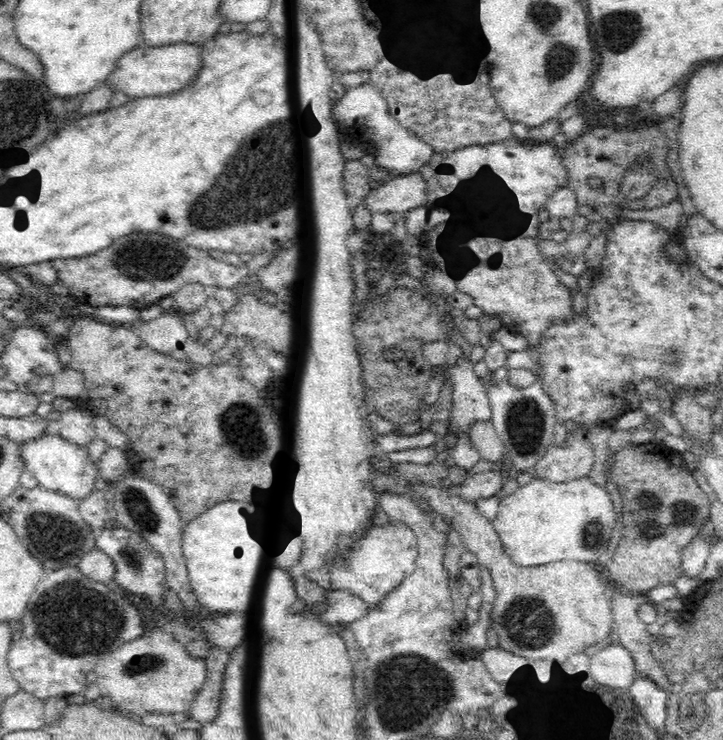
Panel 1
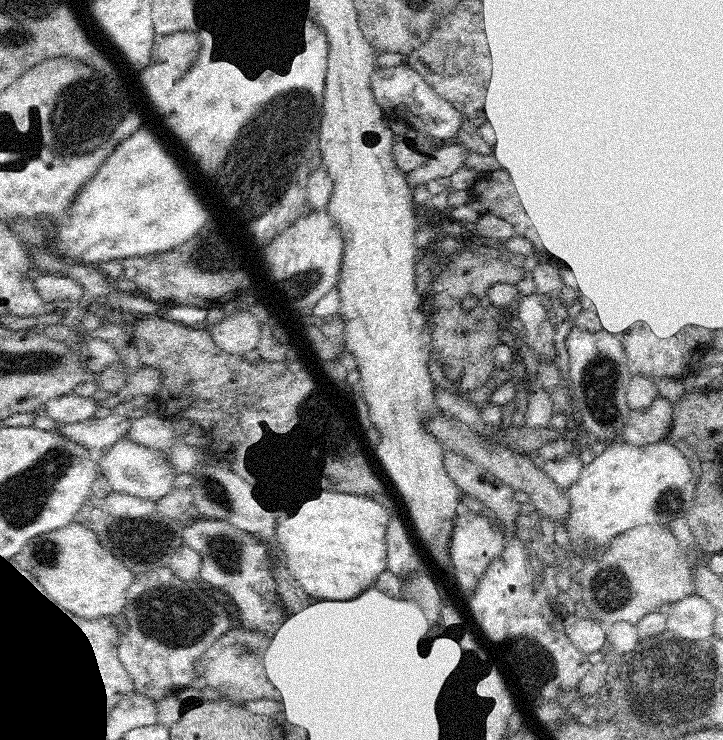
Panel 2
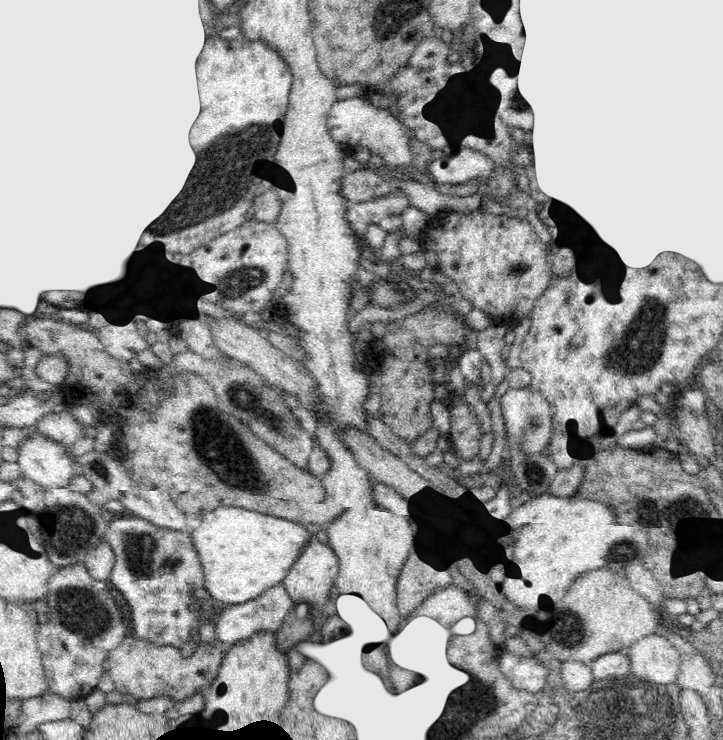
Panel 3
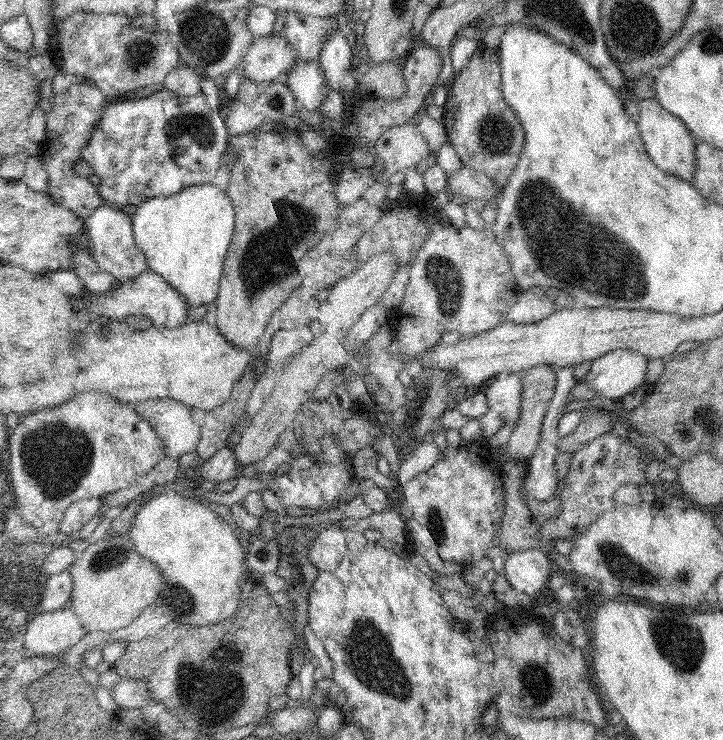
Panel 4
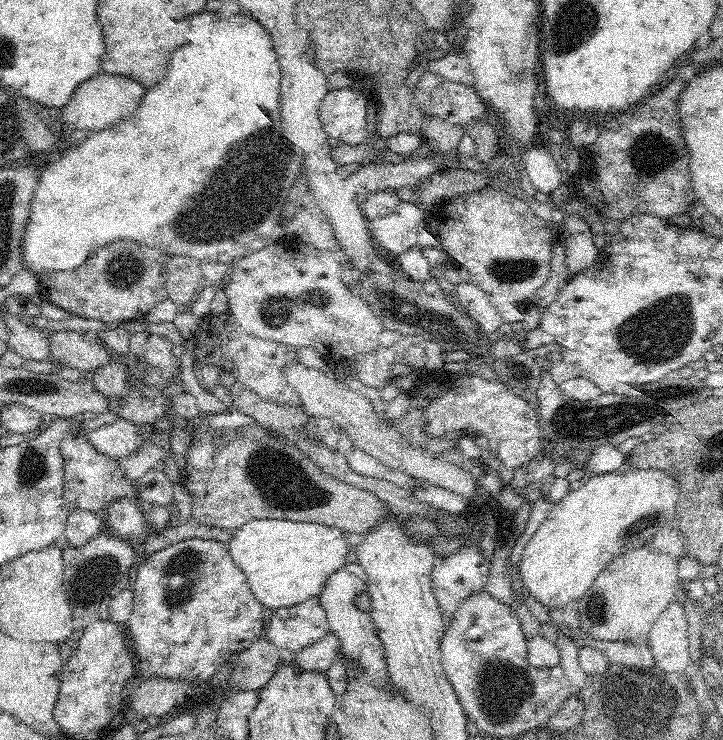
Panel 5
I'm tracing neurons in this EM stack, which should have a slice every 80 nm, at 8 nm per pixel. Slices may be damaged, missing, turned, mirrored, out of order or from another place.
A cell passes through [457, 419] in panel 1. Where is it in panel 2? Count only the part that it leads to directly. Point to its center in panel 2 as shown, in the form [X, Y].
[540, 331]

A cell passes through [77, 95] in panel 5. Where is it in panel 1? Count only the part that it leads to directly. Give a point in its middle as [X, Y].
[150, 71]

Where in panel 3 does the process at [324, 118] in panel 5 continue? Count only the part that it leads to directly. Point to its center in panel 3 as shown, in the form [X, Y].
[354, 123]

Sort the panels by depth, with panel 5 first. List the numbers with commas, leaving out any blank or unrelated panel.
5, 4, 3, 2, 1

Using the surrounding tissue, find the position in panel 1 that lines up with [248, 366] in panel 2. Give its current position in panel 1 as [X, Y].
[174, 370]

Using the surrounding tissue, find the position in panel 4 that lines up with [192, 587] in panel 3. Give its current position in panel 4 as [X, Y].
[153, 175]

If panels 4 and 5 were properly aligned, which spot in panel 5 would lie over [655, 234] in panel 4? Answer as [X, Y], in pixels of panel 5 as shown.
[215, 122]

